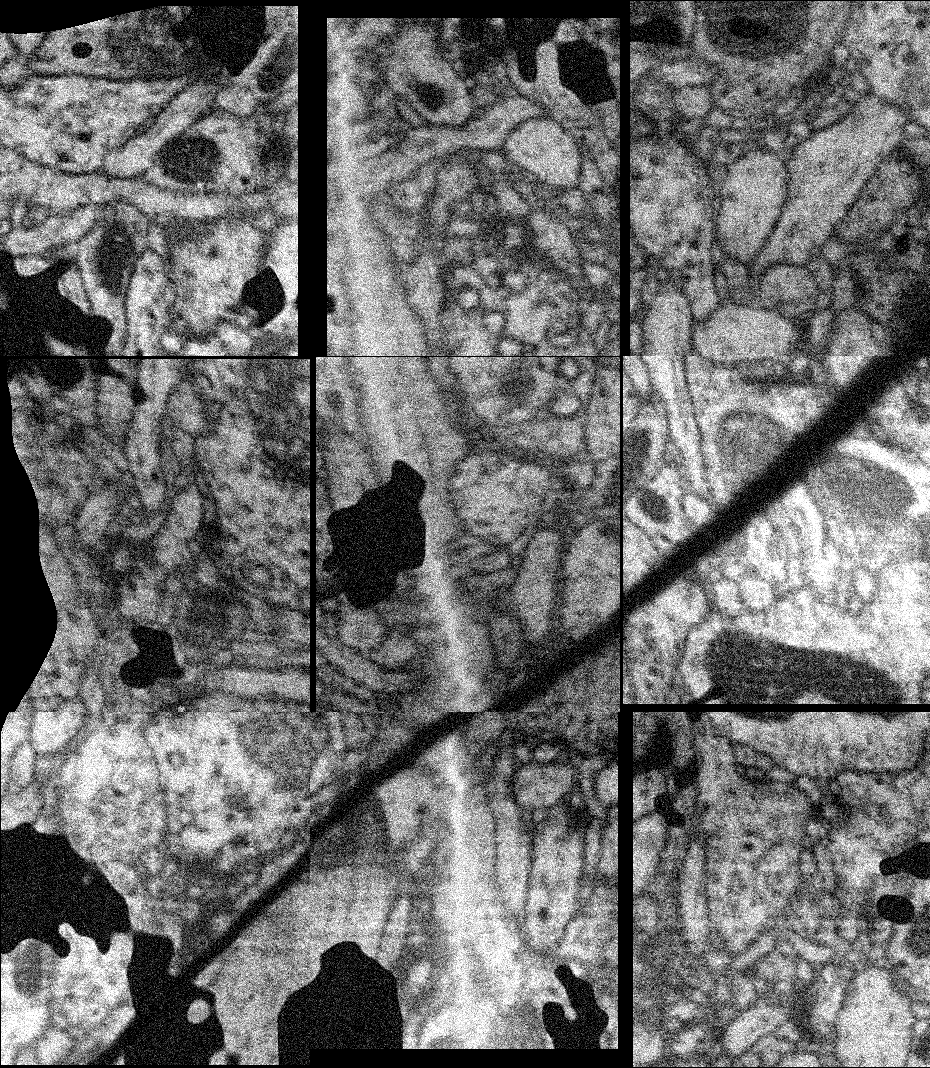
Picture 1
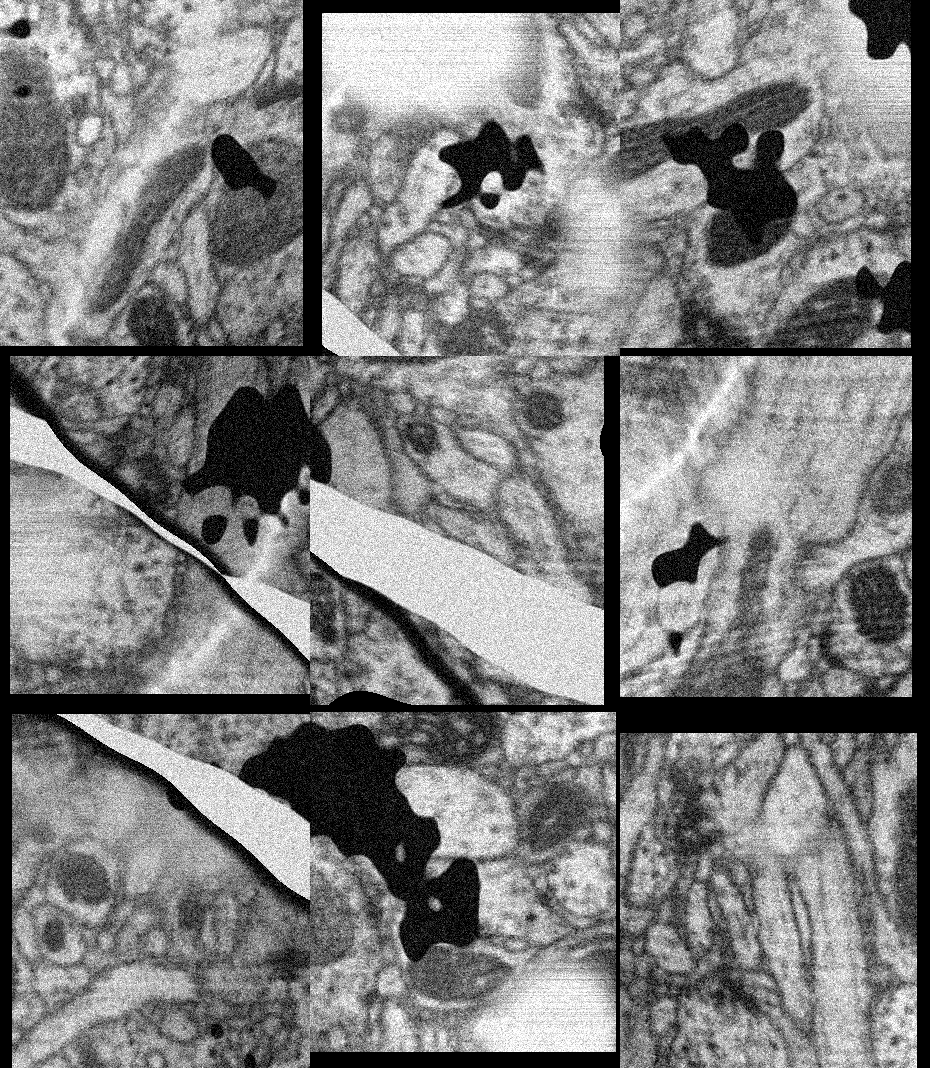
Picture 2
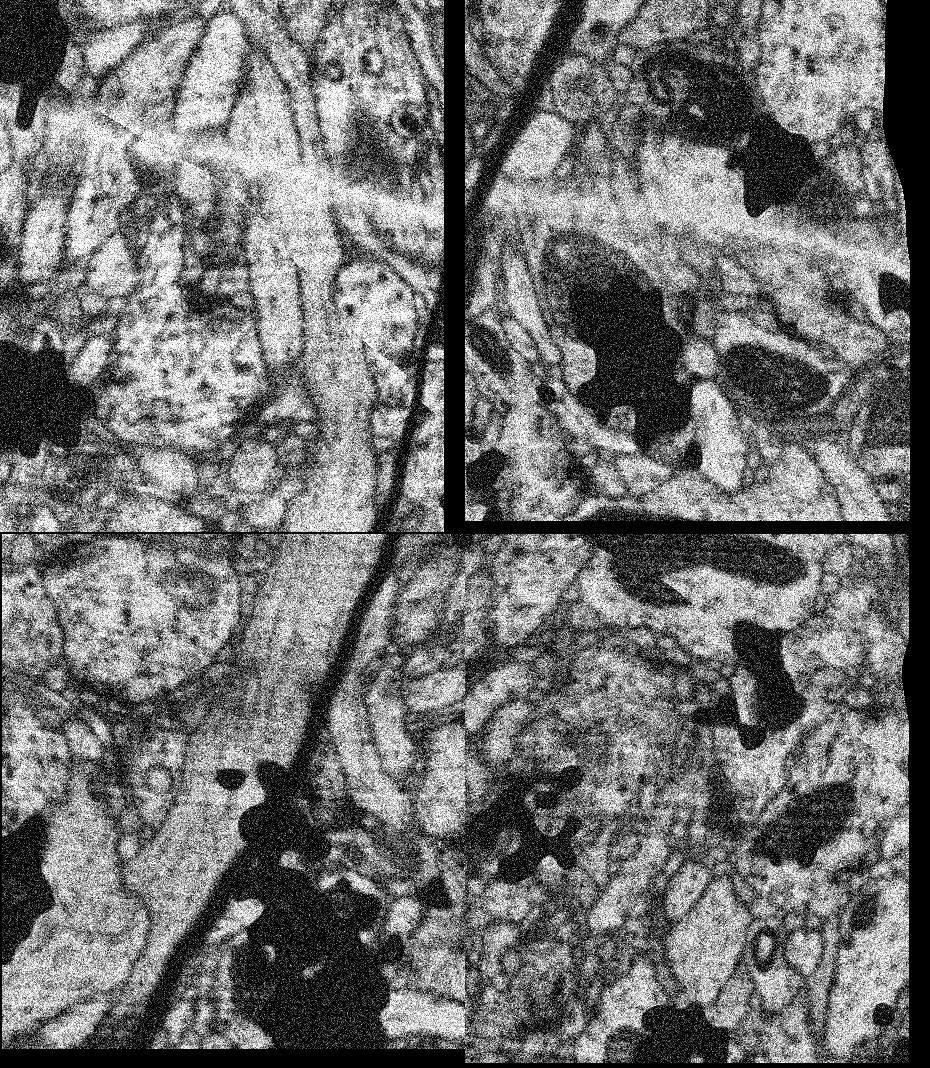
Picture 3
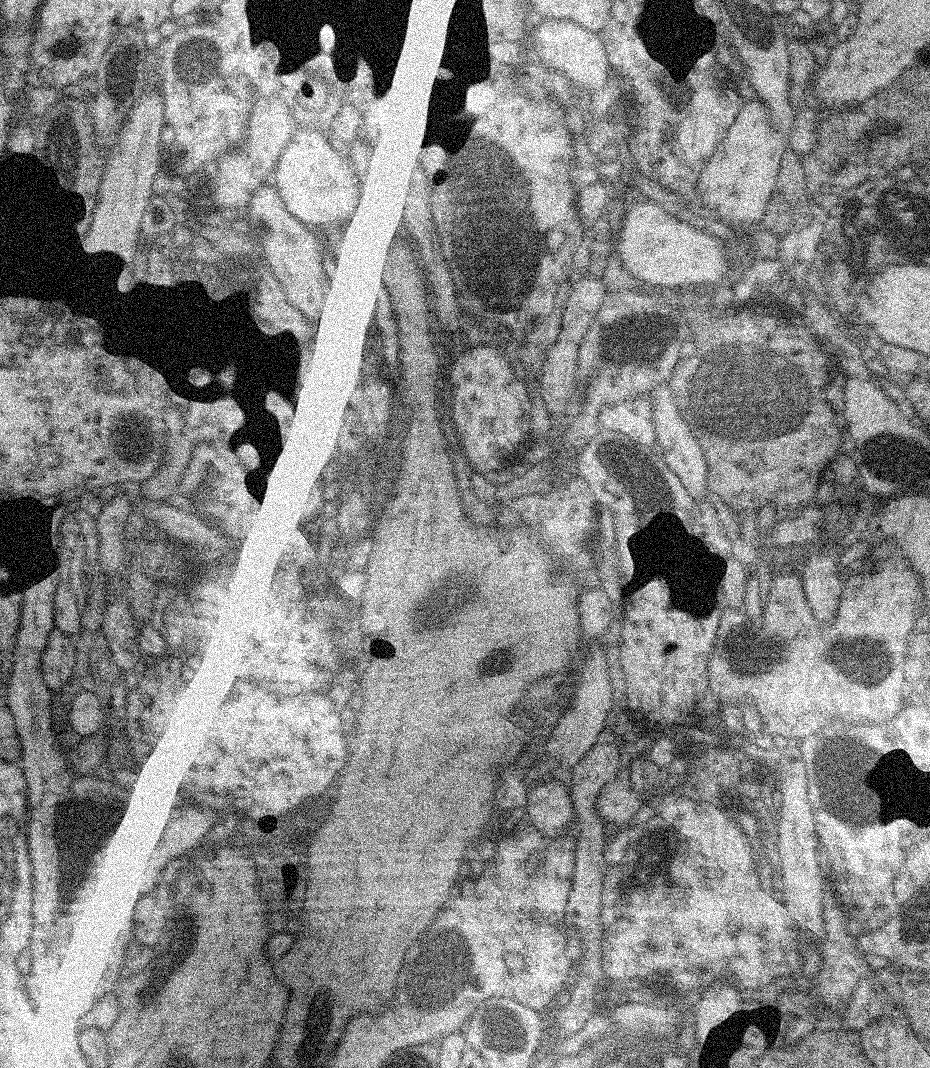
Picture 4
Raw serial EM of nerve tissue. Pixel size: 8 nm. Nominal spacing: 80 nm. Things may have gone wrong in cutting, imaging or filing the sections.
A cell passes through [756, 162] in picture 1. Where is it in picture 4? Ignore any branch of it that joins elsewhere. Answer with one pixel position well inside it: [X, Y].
[738, 182]

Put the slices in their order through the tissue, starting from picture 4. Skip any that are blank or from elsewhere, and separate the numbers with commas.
4, 2, 3, 1

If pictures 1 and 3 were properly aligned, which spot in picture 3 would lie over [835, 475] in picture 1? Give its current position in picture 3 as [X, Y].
[747, 372]

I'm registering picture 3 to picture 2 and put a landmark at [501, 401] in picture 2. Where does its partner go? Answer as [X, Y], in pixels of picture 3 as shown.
[842, 897]

